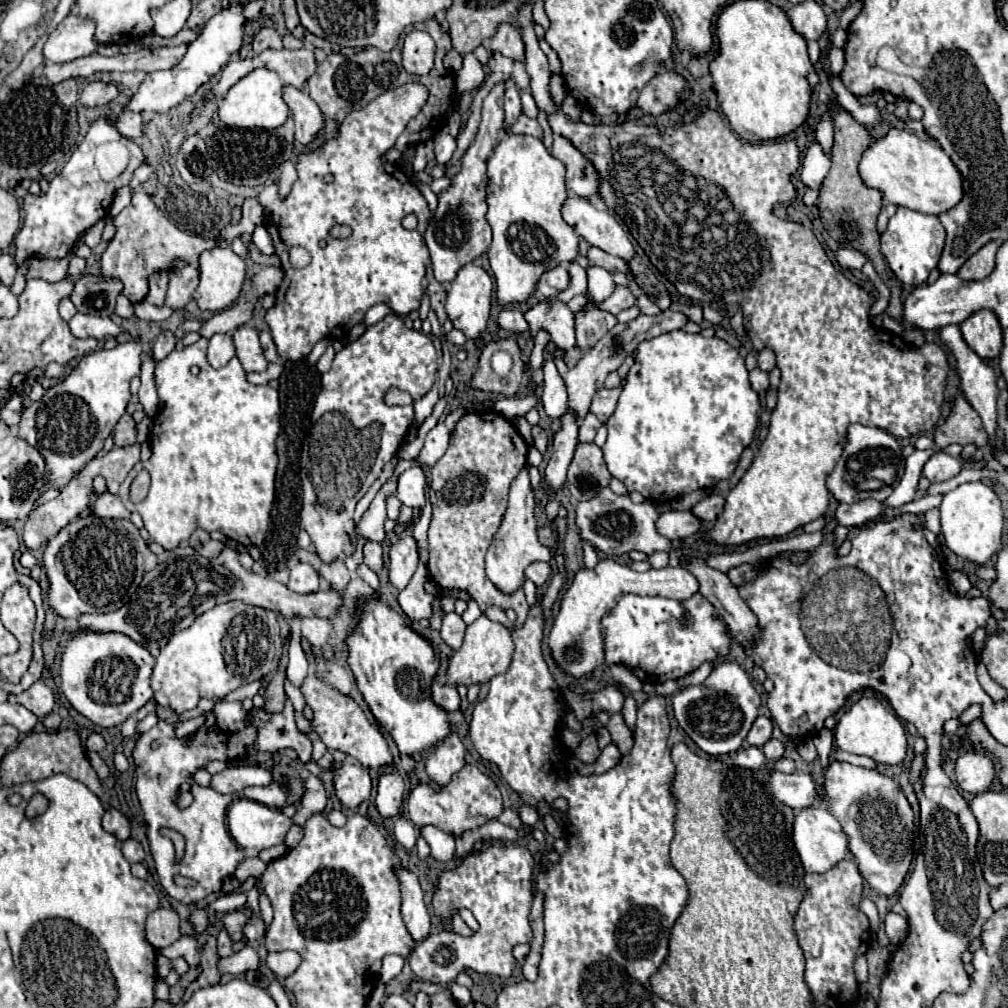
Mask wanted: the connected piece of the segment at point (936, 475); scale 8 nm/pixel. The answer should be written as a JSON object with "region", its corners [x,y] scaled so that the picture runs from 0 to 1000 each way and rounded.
{"region":[[[932,446],[918,460],[916,472],[920,472],[924,478],[938,478],[938,476],[949,472],[955,466],[957,458],[963,458],[963,456],[955,454],[955,452],[941,452],[936,446]]]}

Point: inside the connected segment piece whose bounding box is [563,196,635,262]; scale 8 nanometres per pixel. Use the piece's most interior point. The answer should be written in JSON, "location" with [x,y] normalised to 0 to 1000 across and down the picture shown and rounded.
{"location":[594,226]}

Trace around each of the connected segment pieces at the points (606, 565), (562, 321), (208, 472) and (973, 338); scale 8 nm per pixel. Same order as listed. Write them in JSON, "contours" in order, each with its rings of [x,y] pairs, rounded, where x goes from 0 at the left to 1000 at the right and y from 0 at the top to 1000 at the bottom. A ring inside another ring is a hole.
{"contours":[[[[600,554],[592,560],[590,565],[574,565],[568,573],[568,579],[564,585],[561,585],[557,593],[557,603],[551,611],[547,629],[545,629],[545,641],[549,647],[551,657],[566,671],[578,671],[582,667],[588,667],[592,661],[600,657],[600,637],[598,637],[598,625],[596,615],[602,611],[610,597],[614,597],[620,589],[638,589],[638,591],[660,591],[668,595],[682,595],[688,589],[691,589],[693,577],[682,563],[666,563],[660,562],[656,565],[642,565],[642,567],[630,567],[624,562],[618,562],[606,554]]],[[[535,300],[531,306],[523,308],[521,317],[525,319],[527,331],[541,325],[547,337],[557,347],[566,347],[570,343],[570,313],[559,300]]],[[[199,335],[197,339],[186,343],[186,345],[180,347],[180,349],[172,347],[166,355],[162,355],[162,357],[156,361],[154,377],[156,377],[156,387],[158,387],[158,395],[160,395],[162,403],[160,403],[160,409],[152,415],[152,425],[150,425],[150,427],[152,427],[152,429],[150,429],[150,448],[152,448],[152,450],[150,450],[150,454],[148,454],[146,458],[136,460],[136,462],[128,468],[128,472],[126,472],[124,478],[120,480],[118,494],[122,496],[122,500],[126,502],[126,506],[140,510],[140,514],[142,514],[142,518],[144,518],[144,526],[146,526],[148,532],[150,532],[156,540],[160,540],[164,546],[176,544],[176,540],[178,540],[180,536],[186,536],[186,534],[191,530],[191,526],[195,526],[195,524],[201,524],[201,526],[205,526],[205,528],[217,526],[217,528],[221,528],[225,534],[235,536],[237,540],[245,542],[245,544],[247,544],[247,542],[253,542],[253,540],[259,540],[259,538],[261,538],[261,532],[263,532],[263,528],[265,528],[265,522],[267,522],[267,508],[269,508],[271,498],[273,498],[273,468],[275,468],[275,442],[273,442],[273,438],[275,438],[275,433],[277,433],[277,427],[279,427],[279,425],[277,425],[277,393],[275,393],[275,387],[271,387],[271,385],[267,385],[267,383],[251,383],[251,381],[247,381],[247,379],[243,377],[243,367],[241,367],[241,363],[239,363],[237,355],[231,355],[225,363],[213,367],[213,365],[205,359],[205,355],[203,355],[203,335]],[[191,361],[197,361],[197,371],[195,371],[195,373],[189,371],[189,363],[191,363]],[[142,464],[150,470],[150,484],[148,484],[148,490],[146,490],[146,494],[144,494],[142,498],[132,500],[132,498],[128,496],[128,482],[130,482],[130,478],[132,478],[132,474],[138,470],[138,466],[142,466]]],[[[971,308],[967,310],[965,313],[961,313],[955,321],[953,321],[953,331],[957,335],[957,339],[961,341],[963,347],[969,345],[969,353],[973,355],[989,355],[993,351],[993,345],[995,345],[995,327],[991,323],[991,315],[985,308]]]]}

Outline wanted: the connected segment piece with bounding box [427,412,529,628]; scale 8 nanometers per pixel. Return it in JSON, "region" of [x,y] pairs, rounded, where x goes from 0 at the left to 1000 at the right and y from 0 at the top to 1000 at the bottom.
{"region":[[[475,409],[475,411],[461,411],[447,433],[445,444],[441,452],[428,464],[428,484],[426,494],[430,502],[430,514],[426,522],[426,571],[434,577],[439,585],[461,585],[481,607],[485,601],[497,601],[499,605],[509,603],[513,609],[511,623],[519,621],[523,613],[523,597],[519,583],[511,585],[509,589],[499,589],[481,569],[481,546],[487,540],[489,530],[493,528],[497,514],[503,504],[505,496],[505,480],[513,472],[513,466],[523,458],[525,442],[521,440],[519,433],[513,425],[499,415],[495,409]]]}

